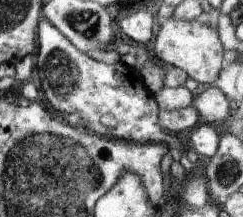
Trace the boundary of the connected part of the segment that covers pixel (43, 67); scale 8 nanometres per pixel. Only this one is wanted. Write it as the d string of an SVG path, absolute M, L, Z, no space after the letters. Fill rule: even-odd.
M42 16L39 21L37 70L41 88L57 112L80 115L80 125L104 137L128 140L135 144L166 143L181 151L181 142L159 126L160 108L146 87L138 69L119 60L108 64L90 58L75 48L57 28Z

